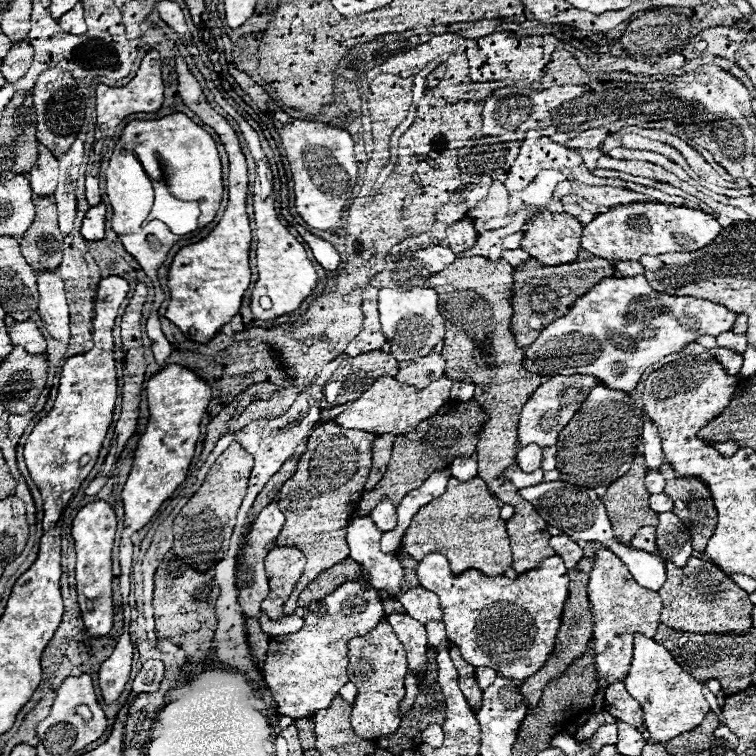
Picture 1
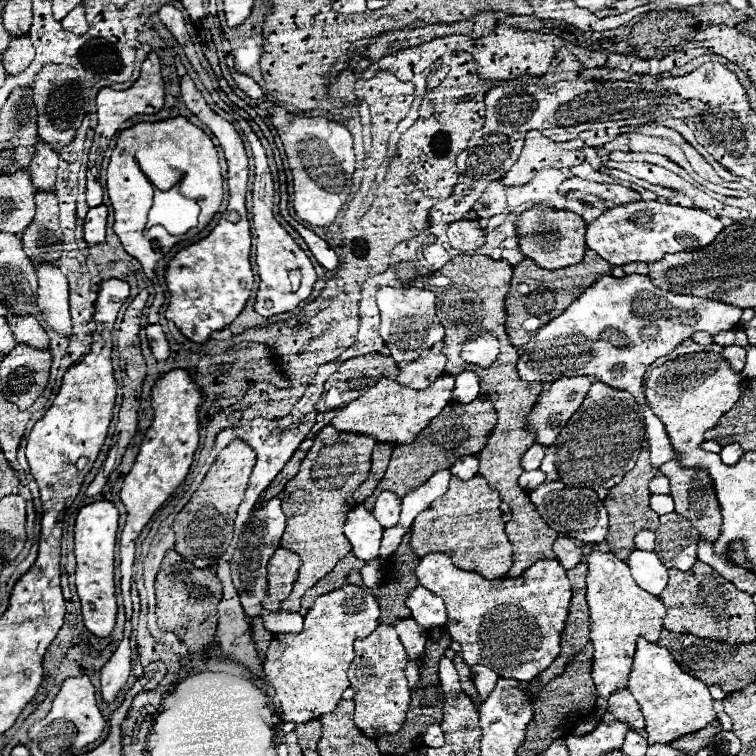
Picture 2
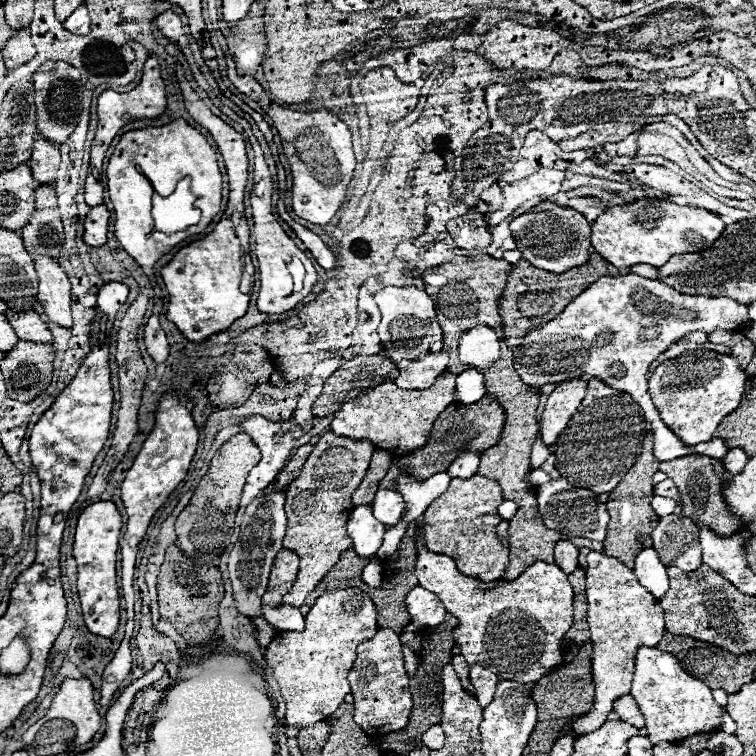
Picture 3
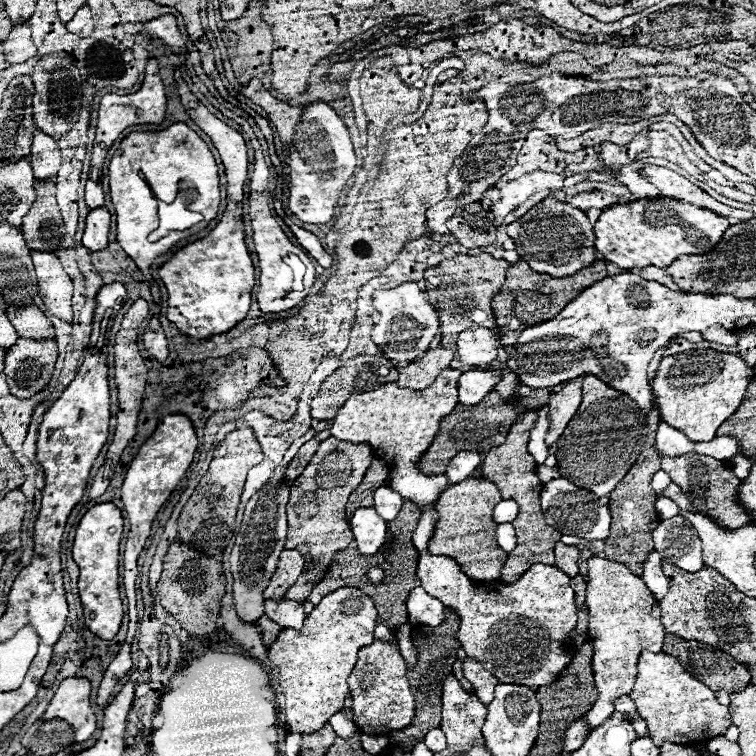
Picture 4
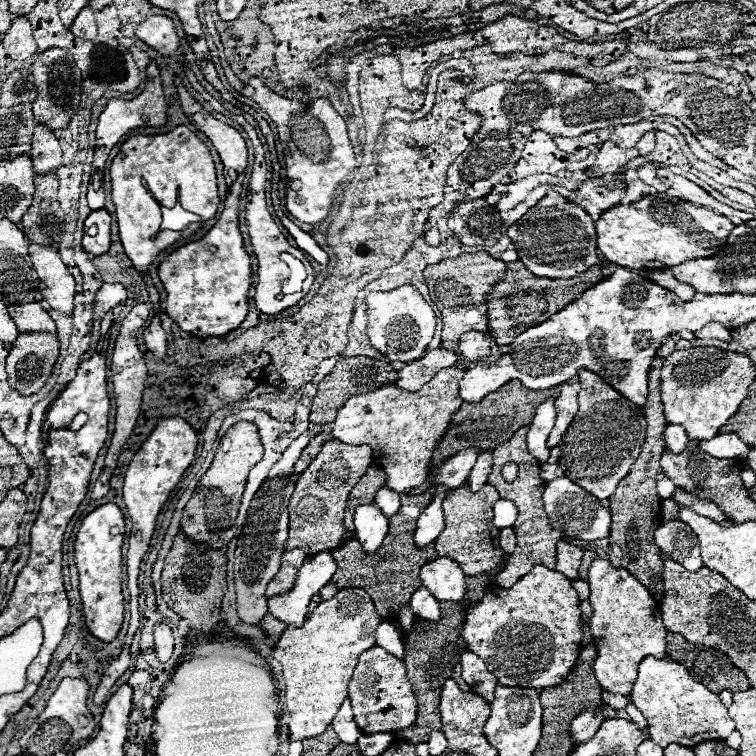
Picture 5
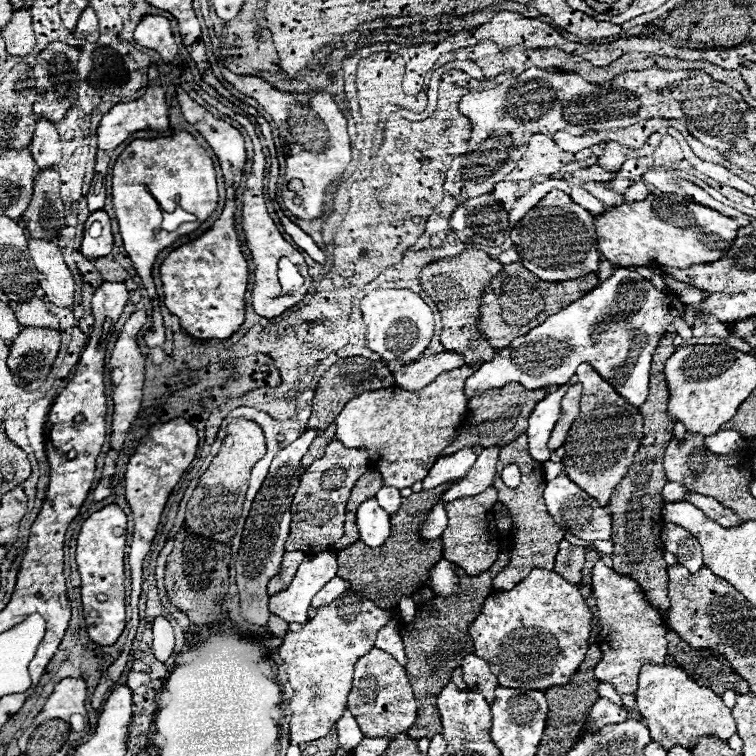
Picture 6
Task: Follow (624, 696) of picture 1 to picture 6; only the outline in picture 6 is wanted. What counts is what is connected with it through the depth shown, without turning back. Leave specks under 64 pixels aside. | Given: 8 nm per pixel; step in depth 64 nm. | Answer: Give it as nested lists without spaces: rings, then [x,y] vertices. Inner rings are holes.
[[[602,682],[602,684],[600,684],[596,690],[598,690],[600,698],[612,700],[614,704],[622,704],[622,698],[620,698],[620,694],[618,694],[618,692],[616,692],[616,690],[614,690],[610,684],[604,684],[604,682]]]

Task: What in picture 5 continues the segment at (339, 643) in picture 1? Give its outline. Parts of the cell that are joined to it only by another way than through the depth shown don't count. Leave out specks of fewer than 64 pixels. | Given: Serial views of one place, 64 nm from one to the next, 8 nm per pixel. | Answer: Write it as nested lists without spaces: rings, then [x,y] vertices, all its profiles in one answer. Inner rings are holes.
[[[342,588],[338,590],[330,600],[320,602],[314,612],[308,616],[302,628],[288,626],[280,640],[276,642],[272,656],[282,664],[282,674],[284,674],[284,684],[286,684],[286,708],[290,712],[290,738],[294,740],[306,740],[312,736],[322,734],[336,712],[340,710],[342,702],[348,696],[348,680],[352,678],[354,666],[358,656],[374,646],[374,636],[376,636],[376,626],[382,622],[382,618],[376,614],[374,602],[370,596],[360,590],[360,588]]]

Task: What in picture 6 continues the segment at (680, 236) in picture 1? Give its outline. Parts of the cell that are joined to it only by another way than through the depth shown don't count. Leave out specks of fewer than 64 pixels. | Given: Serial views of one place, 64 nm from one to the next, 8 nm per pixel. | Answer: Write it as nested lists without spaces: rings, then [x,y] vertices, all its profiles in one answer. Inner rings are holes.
[[[650,194],[642,202],[630,202],[614,206],[596,218],[596,234],[598,234],[598,250],[618,266],[676,266],[686,268],[690,264],[716,262],[724,256],[724,252],[732,246],[736,238],[736,230],[740,226],[696,202],[688,202],[684,198],[672,194]]]

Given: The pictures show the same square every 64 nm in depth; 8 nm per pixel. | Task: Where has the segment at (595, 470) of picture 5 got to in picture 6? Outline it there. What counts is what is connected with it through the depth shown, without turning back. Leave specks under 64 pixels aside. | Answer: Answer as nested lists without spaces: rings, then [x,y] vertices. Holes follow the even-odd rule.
[[[580,364],[576,374],[584,390],[580,402],[580,416],[572,424],[564,442],[564,472],[566,476],[570,476],[570,480],[574,480],[574,484],[590,492],[590,496],[594,496],[602,506],[606,506],[612,496],[612,490],[624,478],[628,466],[634,460],[634,454],[640,448],[644,420],[638,408],[626,404],[626,400],[622,400],[594,368],[590,368],[588,364]]]

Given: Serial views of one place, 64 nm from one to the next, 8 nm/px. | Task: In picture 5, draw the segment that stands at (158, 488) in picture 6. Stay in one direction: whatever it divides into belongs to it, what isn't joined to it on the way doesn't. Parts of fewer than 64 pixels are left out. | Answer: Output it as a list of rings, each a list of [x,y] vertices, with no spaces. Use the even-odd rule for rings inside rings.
[[[178,416],[176,418],[160,418],[154,432],[146,438],[146,442],[140,446],[140,450],[134,454],[134,458],[132,458],[132,462],[128,466],[122,496],[124,496],[124,502],[126,502],[126,508],[128,508],[128,516],[132,520],[132,534],[130,534],[130,540],[128,540],[128,554],[126,554],[128,592],[130,592],[130,628],[128,628],[126,644],[124,644],[120,656],[110,664],[110,668],[102,676],[102,682],[100,682],[100,686],[98,686],[96,694],[94,694],[94,704],[104,704],[108,700],[108,694],[110,694],[112,686],[116,684],[116,680],[130,666],[130,642],[132,642],[132,636],[136,634],[138,622],[140,622],[140,614],[138,614],[140,560],[148,552],[148,544],[150,544],[152,534],[154,534],[154,524],[156,524],[158,512],[162,510],[162,506],[168,500],[170,492],[176,488],[182,474],[186,472],[186,468],[194,460],[196,442],[198,442],[196,432],[184,418],[178,418]]]

